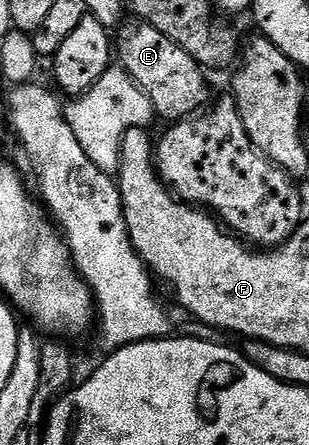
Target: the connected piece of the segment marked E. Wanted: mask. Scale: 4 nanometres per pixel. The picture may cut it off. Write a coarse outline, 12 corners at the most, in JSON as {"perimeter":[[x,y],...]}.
{"perimeter":[[139,20],[114,34],[114,58],[165,123],[209,101],[190,52]]}

